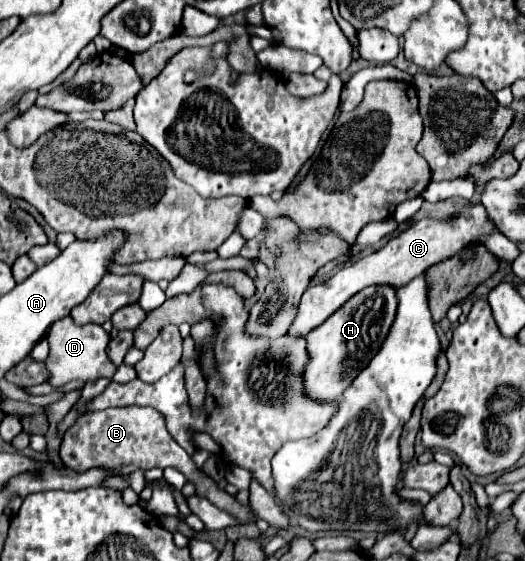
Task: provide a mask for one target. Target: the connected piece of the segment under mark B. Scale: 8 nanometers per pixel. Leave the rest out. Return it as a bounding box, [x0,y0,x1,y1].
[60,405,256,523]

